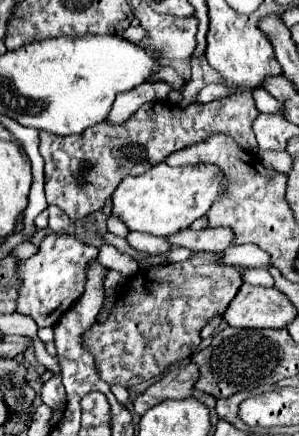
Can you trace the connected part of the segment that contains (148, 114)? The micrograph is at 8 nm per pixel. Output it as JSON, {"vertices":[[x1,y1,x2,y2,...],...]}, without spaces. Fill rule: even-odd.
{"vertices":[[240,91,228,99,194,103,186,109,168,105,162,101,142,105,128,121,112,125,102,121,100,125,88,127,84,133,58,137,52,133,40,133,40,155,44,157,46,177,46,199,58,205,70,219,86,217,104,207,106,199,114,193,116,185,128,175,142,175,154,165,162,163,170,153,184,149,192,143,206,139,212,133,230,135,242,149,256,153,258,143,252,133,252,121,258,109,252,93]]}

